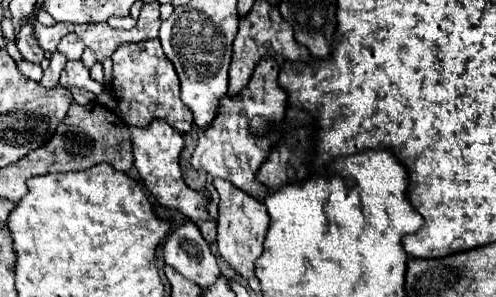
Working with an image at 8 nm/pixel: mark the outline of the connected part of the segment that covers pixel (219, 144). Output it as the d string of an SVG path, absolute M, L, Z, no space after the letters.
M265 56L265 60L261 60L261 64L257 64L249 84L235 98L231 98L231 96L221 98L221 108L219 108L217 116L211 120L209 126L199 130L197 148L191 156L191 166L195 170L205 170L213 178L225 178L231 184L235 184L237 188L241 188L243 192L255 196L257 200L267 196L265 186L257 180L257 172L259 172L261 164L269 158L271 136L255 138L249 134L247 124L253 116L261 116L271 126L281 124L281 120L285 118L287 92L279 86L277 74L279 74L277 60Z

